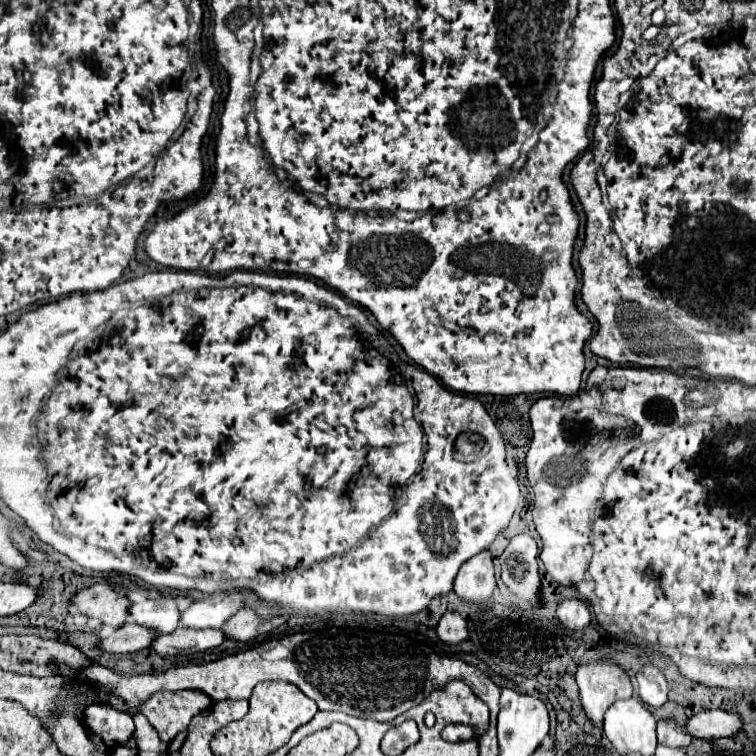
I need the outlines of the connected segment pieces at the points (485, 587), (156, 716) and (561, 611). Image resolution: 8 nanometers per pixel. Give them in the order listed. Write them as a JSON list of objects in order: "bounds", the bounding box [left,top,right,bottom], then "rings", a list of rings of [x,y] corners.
[{"bounds":[453,550,495,604],"rings":[[[487,550],[467,560],[467,564],[463,564],[463,568],[459,570],[455,578],[453,590],[457,598],[471,602],[471,604],[487,602],[493,596],[495,572],[493,572],[491,554]]]},{"bounds":[143,690,209,742],"rings":[[[197,690],[157,692],[147,702],[143,714],[163,742],[171,742],[179,732],[189,728],[193,716],[209,708],[209,698]]]},{"bounds":[557,598,591,632],"rings":[[[577,598],[561,600],[557,606],[557,618],[563,624],[563,628],[569,628],[573,632],[583,632],[591,622],[589,606]]]}]

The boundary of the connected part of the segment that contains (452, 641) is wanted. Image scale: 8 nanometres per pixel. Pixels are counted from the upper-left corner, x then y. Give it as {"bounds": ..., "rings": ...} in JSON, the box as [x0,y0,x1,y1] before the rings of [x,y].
{"bounds":[437,612,469,646],"rings":[[[447,612],[441,620],[439,620],[439,626],[437,626],[437,636],[443,644],[447,646],[457,646],[461,642],[465,642],[469,638],[469,632],[467,632],[467,624],[463,620],[463,616],[455,614],[455,612]]]}

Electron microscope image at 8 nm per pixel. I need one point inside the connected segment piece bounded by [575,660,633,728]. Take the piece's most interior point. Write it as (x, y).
(600, 684)

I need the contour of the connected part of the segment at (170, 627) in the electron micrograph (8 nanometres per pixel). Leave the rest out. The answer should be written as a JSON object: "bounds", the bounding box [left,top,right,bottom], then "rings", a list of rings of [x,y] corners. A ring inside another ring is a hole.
{"bounds":[129,598,179,634],"rings":[[[173,598],[145,600],[129,606],[129,620],[155,634],[169,634],[179,626],[179,608]]]}

